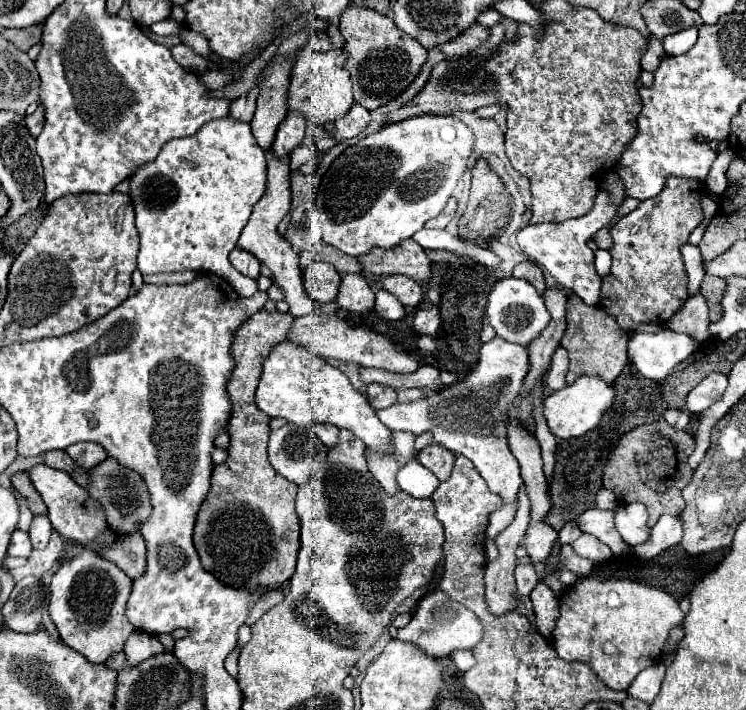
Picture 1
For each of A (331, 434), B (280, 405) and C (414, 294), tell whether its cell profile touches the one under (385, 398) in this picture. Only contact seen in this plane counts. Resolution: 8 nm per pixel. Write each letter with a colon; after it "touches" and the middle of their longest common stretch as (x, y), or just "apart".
A: apart
B: touches (368, 402)
C: apart

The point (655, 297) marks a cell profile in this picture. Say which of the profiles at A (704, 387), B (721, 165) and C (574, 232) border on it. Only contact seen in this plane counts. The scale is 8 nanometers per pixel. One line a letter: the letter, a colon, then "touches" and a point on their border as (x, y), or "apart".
A: apart
B: touches (706, 186)
C: touches (600, 291)

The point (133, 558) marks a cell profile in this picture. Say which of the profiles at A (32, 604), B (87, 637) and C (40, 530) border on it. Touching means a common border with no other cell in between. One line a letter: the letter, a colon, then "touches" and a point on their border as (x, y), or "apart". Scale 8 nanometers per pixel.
A: apart
B: touches (115, 566)
C: apart

